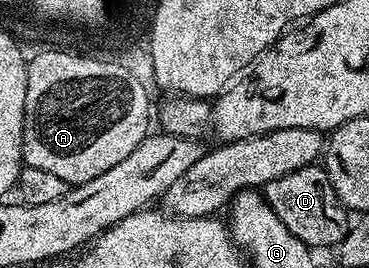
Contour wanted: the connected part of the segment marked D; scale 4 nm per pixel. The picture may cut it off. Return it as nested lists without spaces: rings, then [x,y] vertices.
[[[323,166],[294,169],[294,173],[286,173],[286,177],[270,181],[262,189],[262,194],[270,209],[278,213],[282,225],[286,225],[286,229],[290,229],[290,233],[294,233],[294,237],[298,237],[298,241],[302,241],[309,249],[335,248],[348,235],[350,212],[340,204],[340,198],[334,193],[328,172]]]

